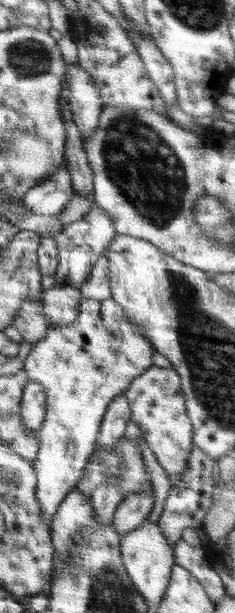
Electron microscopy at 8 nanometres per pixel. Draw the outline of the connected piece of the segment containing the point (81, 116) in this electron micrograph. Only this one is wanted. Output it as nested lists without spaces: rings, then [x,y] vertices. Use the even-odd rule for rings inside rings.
[[[79,63],[69,65],[66,73],[70,87],[68,105],[71,119],[76,123],[80,137],[93,135],[104,107],[99,91]]]

